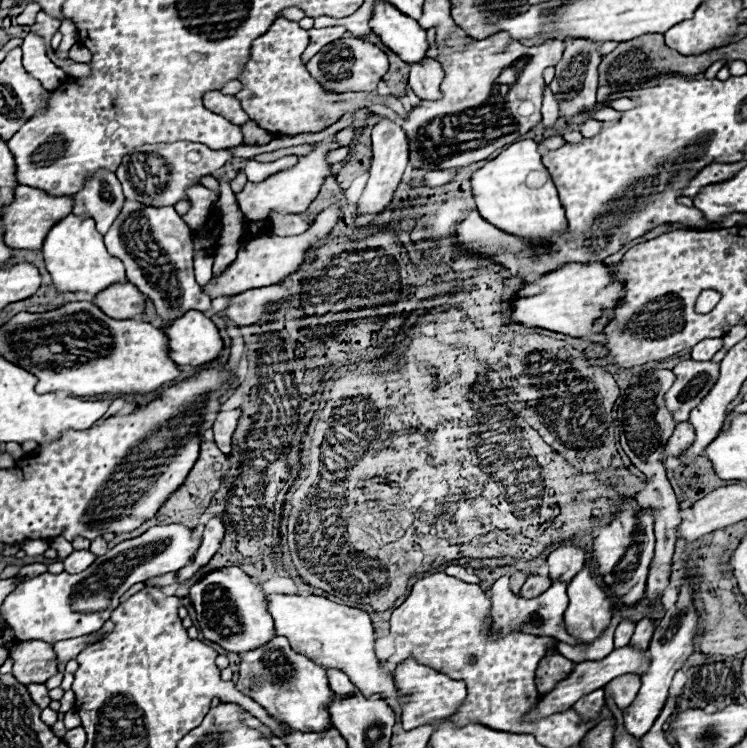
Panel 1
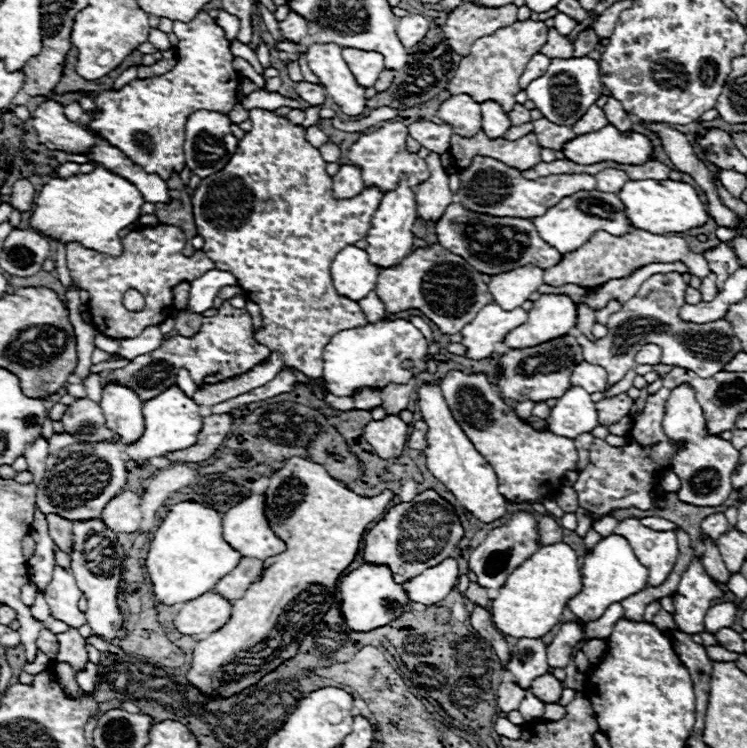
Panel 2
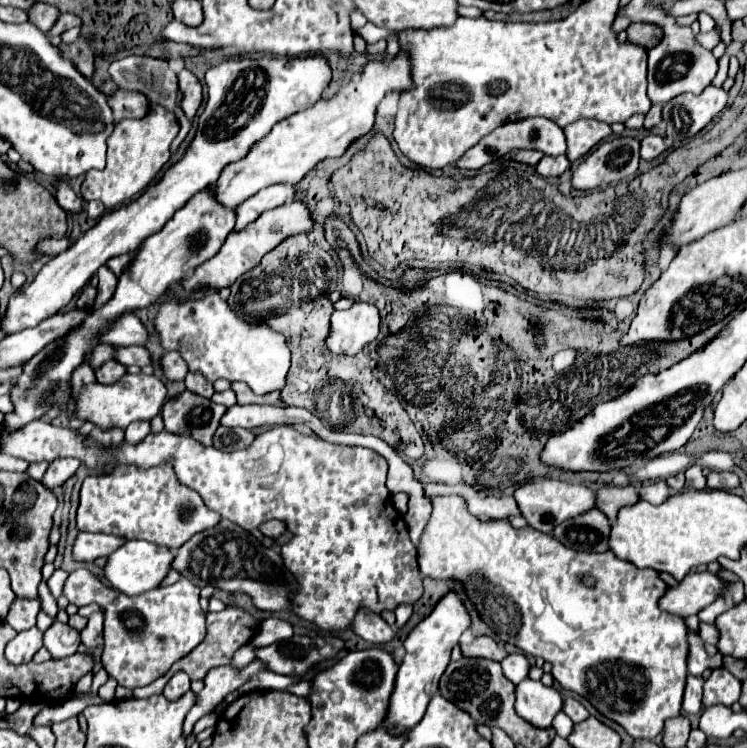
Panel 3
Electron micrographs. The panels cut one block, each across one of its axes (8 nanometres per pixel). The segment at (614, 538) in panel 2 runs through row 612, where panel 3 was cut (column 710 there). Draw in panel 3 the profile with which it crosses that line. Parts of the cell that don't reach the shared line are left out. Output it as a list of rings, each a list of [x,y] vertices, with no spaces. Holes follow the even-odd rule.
[[[706,570],[688,572],[682,582],[666,588],[658,606],[664,612],[672,612],[686,618],[690,614],[698,614],[704,606],[712,604],[712,600],[716,600],[716,596],[724,588],[726,584],[716,574],[710,574]]]

